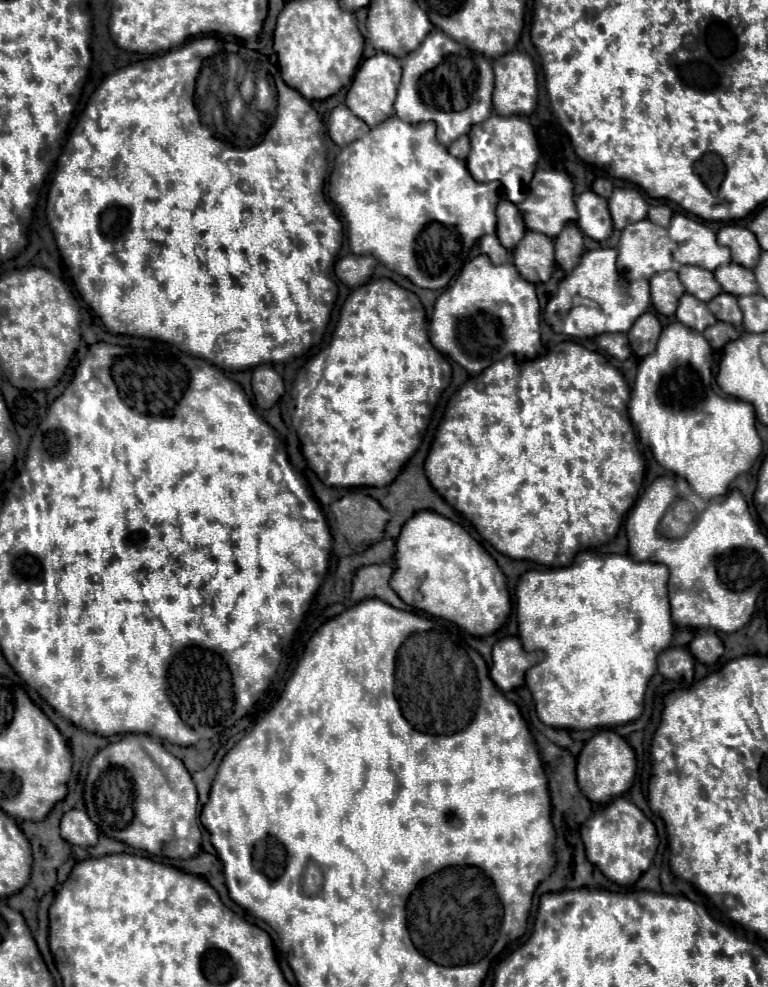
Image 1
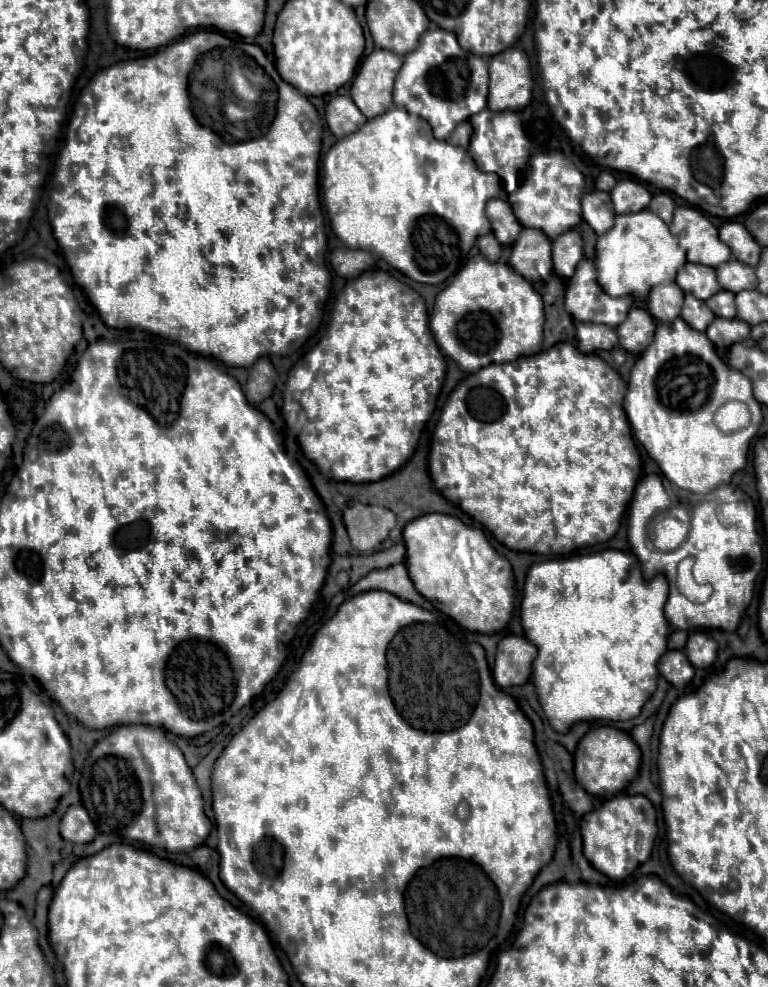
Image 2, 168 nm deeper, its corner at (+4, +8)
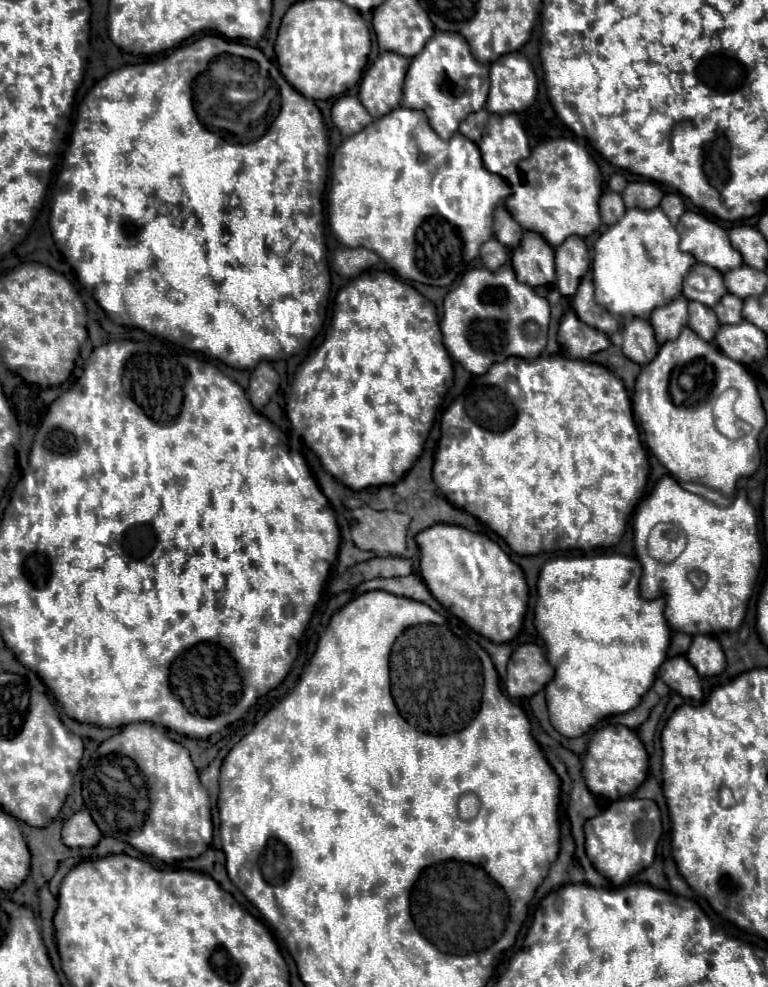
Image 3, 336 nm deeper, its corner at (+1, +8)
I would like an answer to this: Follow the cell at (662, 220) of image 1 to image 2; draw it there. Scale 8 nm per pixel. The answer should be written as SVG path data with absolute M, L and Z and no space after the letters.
M658 194L658 196L654 196L652 198L652 202L650 202L650 210L654 212L654 214L658 214L666 224L670 224L672 222L672 212L674 212L674 200L672 200L672 196L670 194Z

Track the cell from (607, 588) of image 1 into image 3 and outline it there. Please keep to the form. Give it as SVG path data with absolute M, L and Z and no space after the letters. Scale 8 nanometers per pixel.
M605 554L605 556L595 556L595 558L585 558L585 556L581 556L581 558L553 558L553 560L545 562L543 568L541 568L539 582L537 582L539 596L537 596L537 604L535 604L535 628L541 634L541 638L545 640L545 644L547 644L547 660L555 668L555 678L545 688L547 708L549 708L551 724L555 726L555 730L559 734L563 734L567 738L583 736L599 720L637 708L641 704L641 698L653 686L659 666L667 658L667 648L669 648L669 640L671 640L671 628L669 628L669 624L667 624L667 620L663 616L663 608L665 608L663 606L663 598L657 598L657 600L641 598L639 596L639 578L641 578L641 566L633 558L627 558L627 556L621 556L621 554Z

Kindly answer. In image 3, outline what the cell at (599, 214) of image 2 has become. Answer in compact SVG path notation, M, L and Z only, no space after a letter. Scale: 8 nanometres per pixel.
M605 192L605 194L601 196L601 200L599 200L599 212L601 212L603 224L607 224L607 226L615 224L615 222L623 216L625 210L627 210L627 208L625 208L625 204L623 204L623 198L621 198L621 194L617 194L617 192Z

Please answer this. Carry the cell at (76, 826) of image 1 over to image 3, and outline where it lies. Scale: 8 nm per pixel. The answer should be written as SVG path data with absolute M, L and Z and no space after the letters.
M87 808L75 812L63 826L63 844L69 848L93 848L99 840L101 832Z

